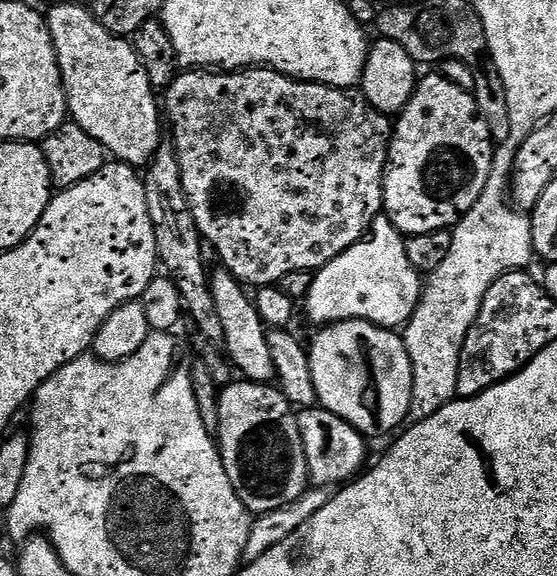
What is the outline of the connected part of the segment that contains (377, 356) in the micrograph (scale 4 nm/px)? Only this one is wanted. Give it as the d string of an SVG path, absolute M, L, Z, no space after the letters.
M340 320L336 324L323 325L317 332L320 333L313 338L312 344L310 340L307 349L319 407L330 410L330 414L338 414L338 418L350 422L350 426L354 426L366 438L384 436L392 431L395 433L408 419L410 398L414 390L412 363L403 335L365 320Z

